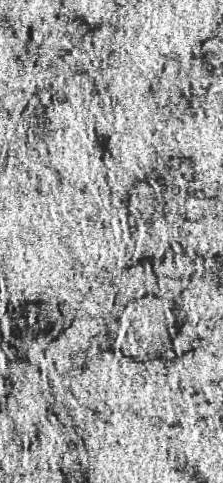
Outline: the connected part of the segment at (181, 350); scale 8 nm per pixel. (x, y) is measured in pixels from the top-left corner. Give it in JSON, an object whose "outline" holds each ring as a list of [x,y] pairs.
{"outline":[[[178,333],[178,335],[172,339],[172,351],[174,351],[176,355],[184,355],[184,353],[192,351],[194,345],[196,345],[196,343],[192,343],[188,337],[184,337],[184,333]]]}

